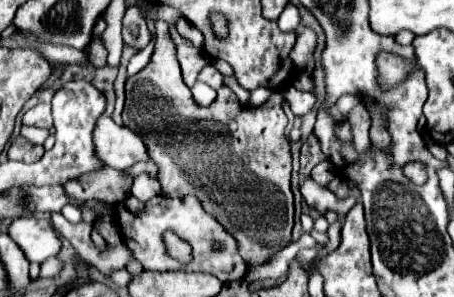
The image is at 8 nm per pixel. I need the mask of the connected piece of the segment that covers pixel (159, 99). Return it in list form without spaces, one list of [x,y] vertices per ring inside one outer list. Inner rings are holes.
[[[155,22],[155,50],[149,64],[135,76],[127,78],[125,84],[125,110],[123,110],[123,124],[131,128],[137,136],[143,138],[147,146],[149,158],[159,168],[159,182],[163,194],[169,198],[177,196],[195,196],[199,198],[205,212],[209,212],[239,244],[239,254],[249,266],[259,266],[271,254],[287,246],[293,230],[293,194],[291,194],[291,152],[289,140],[285,136],[287,116],[283,112],[283,94],[275,92],[265,104],[257,108],[241,106],[237,96],[227,88],[221,86],[215,102],[207,108],[201,108],[191,98],[191,90],[185,86],[181,78],[181,68],[177,62],[175,42],[169,34],[167,22]],[[195,120],[197,126],[189,126],[187,122]],[[173,132],[185,132],[183,140],[171,140]]]

